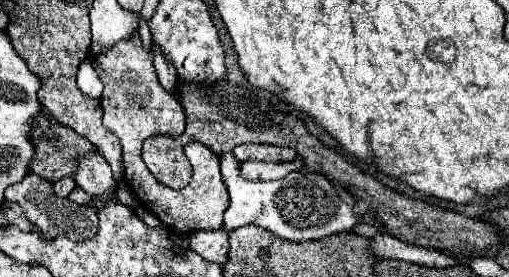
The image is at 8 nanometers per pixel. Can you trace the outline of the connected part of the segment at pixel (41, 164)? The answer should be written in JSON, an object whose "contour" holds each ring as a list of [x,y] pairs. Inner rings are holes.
{"contour":[[[50,115],[40,117],[40,121],[36,119],[36,129],[32,131],[32,141],[36,145],[36,157],[30,163],[30,171],[48,181],[58,181],[58,179],[70,177],[76,171],[80,157],[96,153],[96,147],[90,141],[84,141],[84,137],[78,137],[72,129],[60,125]]]}

